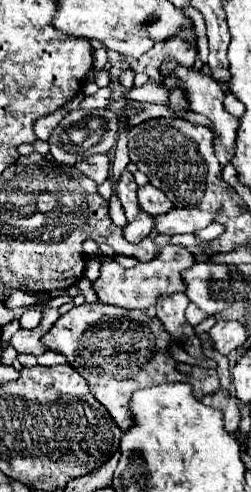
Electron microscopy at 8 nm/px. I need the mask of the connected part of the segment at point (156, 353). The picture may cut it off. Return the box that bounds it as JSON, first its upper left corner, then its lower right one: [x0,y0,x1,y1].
[42,303,220,431]

